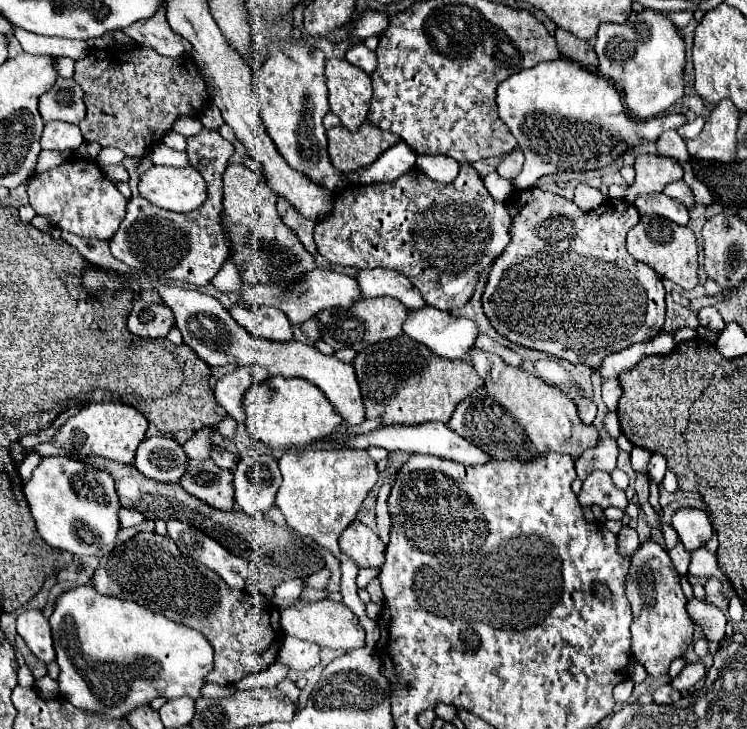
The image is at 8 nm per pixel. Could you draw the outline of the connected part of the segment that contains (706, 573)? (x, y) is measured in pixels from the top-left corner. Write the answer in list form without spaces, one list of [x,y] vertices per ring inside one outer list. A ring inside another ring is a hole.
[[[704,547],[692,551],[692,559],[690,559],[690,567],[688,567],[688,575],[698,577],[698,579],[710,579],[717,577],[720,580],[727,580],[726,576],[718,569],[716,565],[716,555],[706,551]]]

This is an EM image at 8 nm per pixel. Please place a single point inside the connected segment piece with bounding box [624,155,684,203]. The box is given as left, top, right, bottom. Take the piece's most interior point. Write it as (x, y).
(653, 173)

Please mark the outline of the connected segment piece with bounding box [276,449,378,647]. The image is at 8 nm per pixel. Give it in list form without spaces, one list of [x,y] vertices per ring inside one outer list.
[[[292,449],[280,457],[280,471],[282,471],[282,485],[276,495],[276,505],[284,513],[288,525],[298,533],[312,537],[318,545],[326,547],[342,565],[342,585],[340,593],[344,603],[354,611],[362,629],[366,631],[366,645],[374,647],[378,641],[378,627],[366,615],[366,605],[356,595],[356,575],[358,565],[350,557],[342,555],[338,545],[342,529],[356,519],[356,513],[366,499],[368,491],[374,487],[378,479],[376,463],[366,451],[360,449]]]

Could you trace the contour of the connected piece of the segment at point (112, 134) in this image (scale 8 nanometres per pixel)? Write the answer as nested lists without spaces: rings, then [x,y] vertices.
[[[136,47],[128,51],[92,49],[84,59],[76,61],[74,79],[80,81],[86,97],[86,119],[80,123],[84,141],[98,141],[102,147],[118,147],[124,155],[142,158],[152,145],[158,145],[164,133],[172,131],[172,125],[184,117],[198,117],[208,103],[208,87],[200,75],[192,57],[162,57],[150,47]]]

